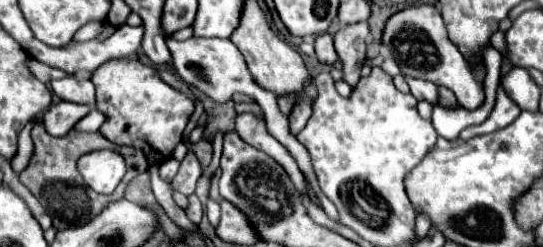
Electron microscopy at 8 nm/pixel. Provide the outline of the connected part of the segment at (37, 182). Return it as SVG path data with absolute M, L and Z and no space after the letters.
M35 125L31 137L33 137L33 143L35 143L35 153L31 157L29 167L19 175L19 181L47 209L49 217L53 219L53 227L57 231L63 231L67 227L85 225L87 221L91 221L91 217L99 215L113 201L111 195L99 195L99 193L87 189L87 185L83 185L83 179L79 177L79 171L75 167L75 159L79 159L83 153L87 153L89 149L117 149L127 161L127 175L123 177L127 181L131 181L133 177L137 177L139 173L143 173L147 169L147 157L141 149L115 145L109 139L105 139L99 131L97 133L71 131L63 137L53 137L43 129L43 125Z

